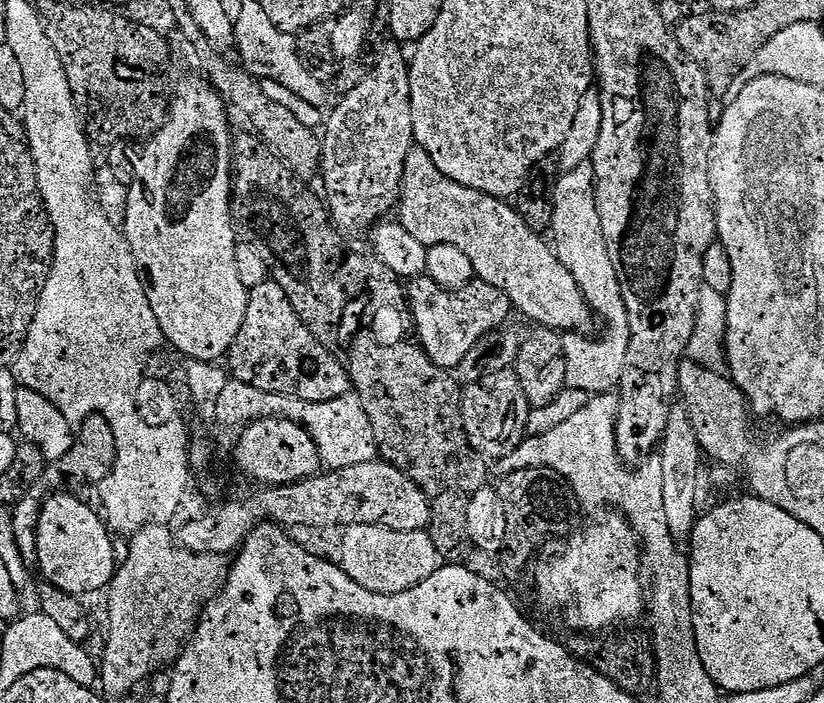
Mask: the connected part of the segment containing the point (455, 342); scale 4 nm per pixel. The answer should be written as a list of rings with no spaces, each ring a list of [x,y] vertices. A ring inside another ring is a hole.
[[[426,274],[411,281],[408,297],[412,311],[418,313],[414,323],[424,330],[424,340],[426,340],[428,348],[430,350],[434,348],[434,352],[438,352],[438,354],[434,354],[434,358],[438,362],[454,364],[460,360],[460,354],[468,352],[478,338],[490,335],[505,325],[503,322],[510,310],[512,311],[512,303],[507,295],[496,288],[478,282],[471,287],[472,294],[460,296],[456,300],[451,295],[440,296],[440,294],[436,294],[434,308],[432,308],[432,294],[434,294],[432,286],[434,283],[435,280]]]

